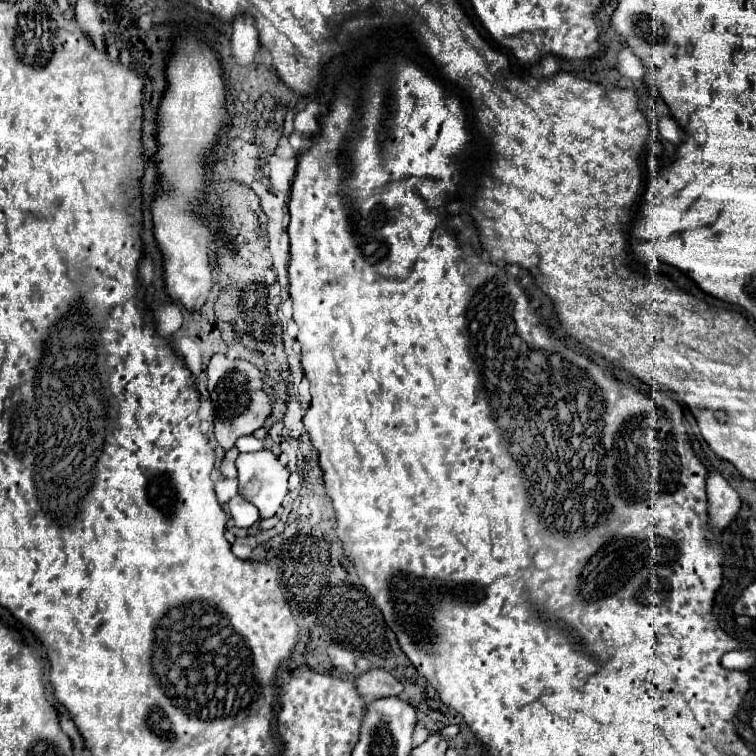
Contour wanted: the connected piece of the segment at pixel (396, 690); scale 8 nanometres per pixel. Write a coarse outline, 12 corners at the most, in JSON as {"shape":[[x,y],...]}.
{"shape":[[386,670],[356,676],[362,698],[400,696],[404,686]]}

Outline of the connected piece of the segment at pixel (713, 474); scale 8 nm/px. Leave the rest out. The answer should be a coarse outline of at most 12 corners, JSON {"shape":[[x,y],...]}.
{"shape":[[716,468],[708,472],[714,538],[738,514],[738,492]]}

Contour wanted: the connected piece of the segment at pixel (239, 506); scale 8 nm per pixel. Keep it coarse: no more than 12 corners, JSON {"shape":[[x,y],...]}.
{"shape":[[234,496],[228,510],[234,524],[250,528],[260,518],[256,506]]}

